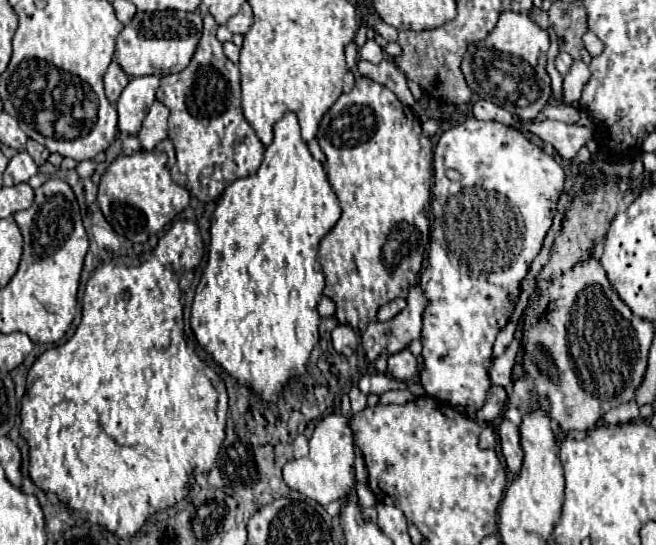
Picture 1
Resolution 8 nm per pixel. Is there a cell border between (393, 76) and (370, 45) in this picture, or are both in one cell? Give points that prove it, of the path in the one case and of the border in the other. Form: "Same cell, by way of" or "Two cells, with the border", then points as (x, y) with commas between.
Two cells, with the border (359, 59), (370, 61), (371, 63), (377, 64), (387, 57)

